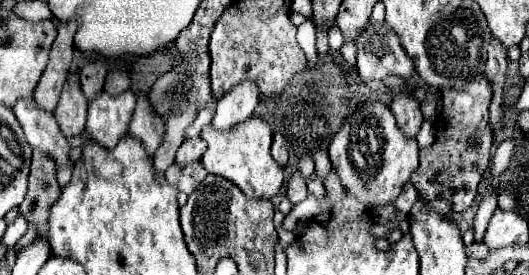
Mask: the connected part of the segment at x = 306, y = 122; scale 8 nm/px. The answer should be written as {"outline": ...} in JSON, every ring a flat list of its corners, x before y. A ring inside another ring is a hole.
{"outline":[[329,52,325,58,319,58,319,64,315,68,305,70,301,76,295,76,295,80,291,84,293,86,287,88,287,92,283,96,279,96,279,100,269,100,267,104,257,106,253,116,263,118,271,126,273,132,279,132,287,140,287,144,289,144,289,164,293,168,297,168,301,156,313,156,313,152,317,152,317,150,327,150,333,134,337,134,339,128,343,126,343,122,349,118,349,114,355,112,357,104,367,102,367,100,379,100,379,102,389,106,391,100,393,100,393,94,377,94,367,84,363,84,359,74,357,74,357,68,351,66,339,52]]}

